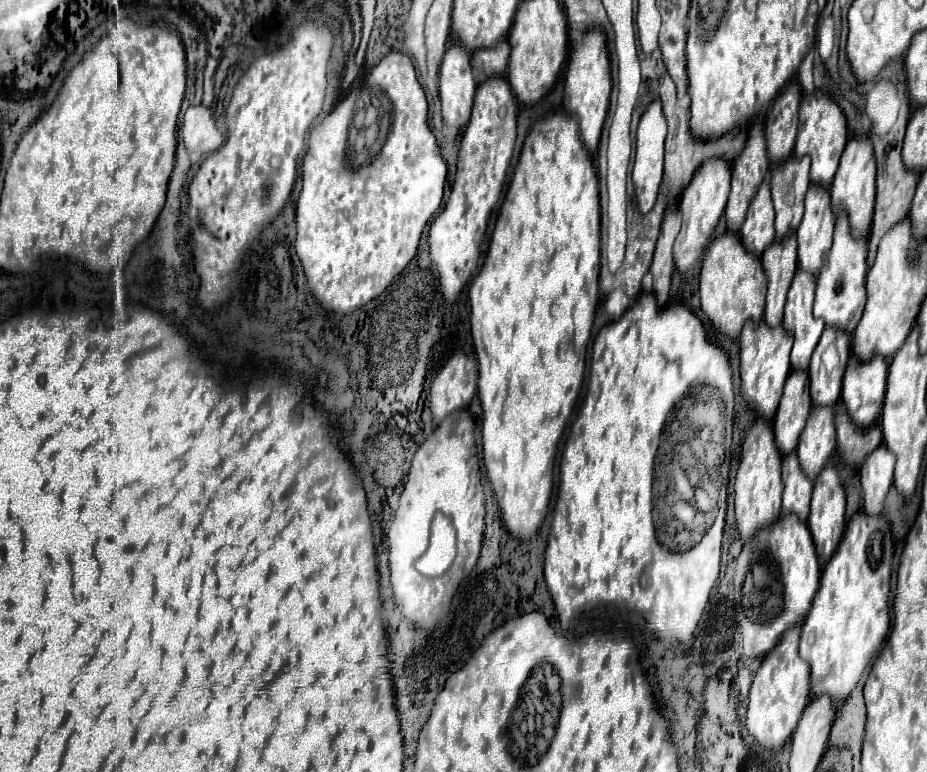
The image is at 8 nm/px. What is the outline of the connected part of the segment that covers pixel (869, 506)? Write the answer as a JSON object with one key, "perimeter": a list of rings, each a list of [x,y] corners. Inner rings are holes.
{"perimeter":[[[884,445],[874,449],[870,457],[860,467],[860,481],[862,481],[862,497],[864,497],[864,513],[866,515],[880,515],[884,507],[886,493],[892,485],[896,457]]]}

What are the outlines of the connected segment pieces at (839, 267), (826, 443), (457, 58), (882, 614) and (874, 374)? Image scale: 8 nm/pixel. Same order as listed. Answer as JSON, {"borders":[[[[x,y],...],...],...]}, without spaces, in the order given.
{"borders":[[[[838,215],[836,219],[836,229],[834,229],[834,245],[830,249],[828,265],[822,269],[818,283],[816,283],[816,301],[814,301],[814,315],[824,319],[828,327],[842,329],[844,333],[852,335],[866,303],[866,293],[864,293],[864,279],[866,279],[866,241],[856,239],[850,233],[846,215]]],[[[812,409],[796,449],[802,471],[812,481],[828,463],[830,455],[834,453],[834,447],[836,447],[834,409]]],[[[452,45],[440,65],[440,99],[444,125],[464,131],[470,119],[476,81],[472,75],[470,53]]],[[[854,515],[838,553],[824,567],[820,589],[802,625],[800,657],[810,663],[810,685],[816,697],[828,695],[836,707],[844,705],[860,681],[866,665],[882,647],[890,629],[890,571],[892,533],[886,517]]],[[[856,357],[850,359],[842,385],[842,401],[858,427],[868,429],[878,421],[886,395],[886,377],[888,363],[884,357],[874,357],[868,363]]]]}

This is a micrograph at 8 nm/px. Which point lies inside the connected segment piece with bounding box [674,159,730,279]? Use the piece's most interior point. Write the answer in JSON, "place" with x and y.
{"place":[702,203]}

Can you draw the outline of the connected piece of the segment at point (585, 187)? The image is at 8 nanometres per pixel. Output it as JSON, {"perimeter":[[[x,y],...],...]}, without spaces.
{"perimeter":[[[554,113],[550,117],[544,117],[538,121],[532,131],[528,133],[524,141],[524,149],[520,155],[520,161],[516,165],[512,183],[508,187],[504,205],[500,209],[490,249],[486,255],[486,261],[480,269],[480,273],[474,277],[470,285],[470,305],[472,305],[472,339],[476,347],[476,357],[478,357],[478,395],[482,401],[484,409],[484,423],[482,423],[482,455],[484,455],[484,467],[486,475],[492,483],[494,497],[498,501],[502,521],[508,527],[508,531],[520,539],[530,539],[538,533],[550,505],[552,497],[552,481],[554,481],[554,457],[556,457],[556,445],[564,433],[566,421],[574,409],[574,403],[578,399],[582,379],[584,379],[584,369],[586,369],[586,347],[588,339],[592,333],[592,323],[594,323],[594,313],[598,305],[598,273],[600,273],[600,203],[598,203],[598,175],[594,171],[594,165],[588,157],[588,151],[584,149],[578,133],[578,121],[570,117],[568,113]]]}

